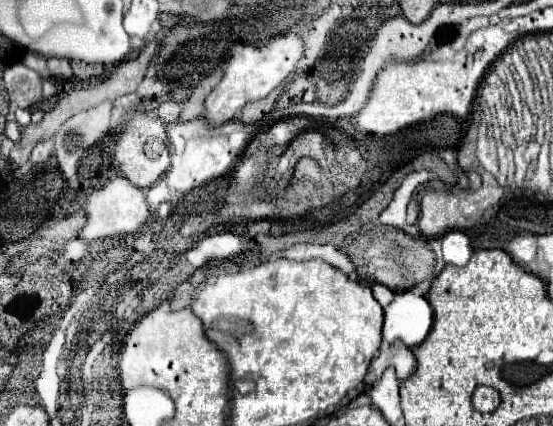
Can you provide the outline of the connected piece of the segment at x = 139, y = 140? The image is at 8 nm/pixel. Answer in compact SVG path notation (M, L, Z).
M150 57L148 69L146 69L146 77L142 81L142 87L138 85L138 89L130 95L124 95L116 101L116 105L120 107L122 113L128 113L130 119L124 123L122 133L118 135L116 141L116 149L114 149L114 159L118 161L122 173L126 175L126 179L140 187L152 187L168 169L170 165L170 155L168 155L168 135L166 135L166 127L168 123L182 123L186 121L186 117L182 119L180 111L182 107L174 101L172 97L172 87L166 81L160 81L156 77L160 69L158 57Z

